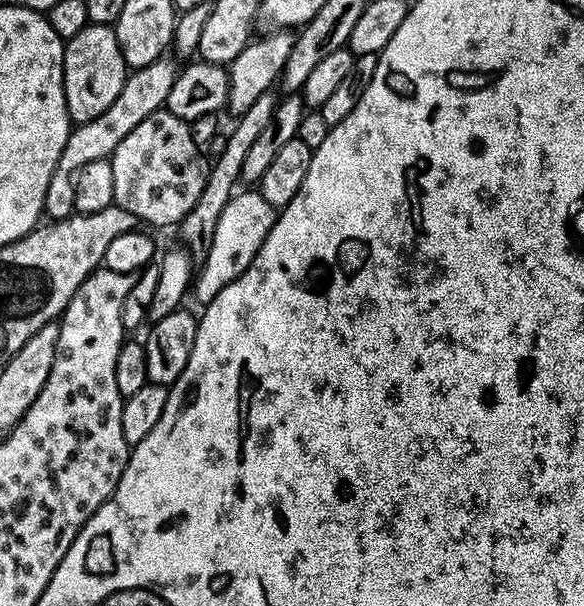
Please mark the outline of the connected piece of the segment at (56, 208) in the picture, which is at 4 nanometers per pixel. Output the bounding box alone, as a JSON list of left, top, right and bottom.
[44,56,178,219]

